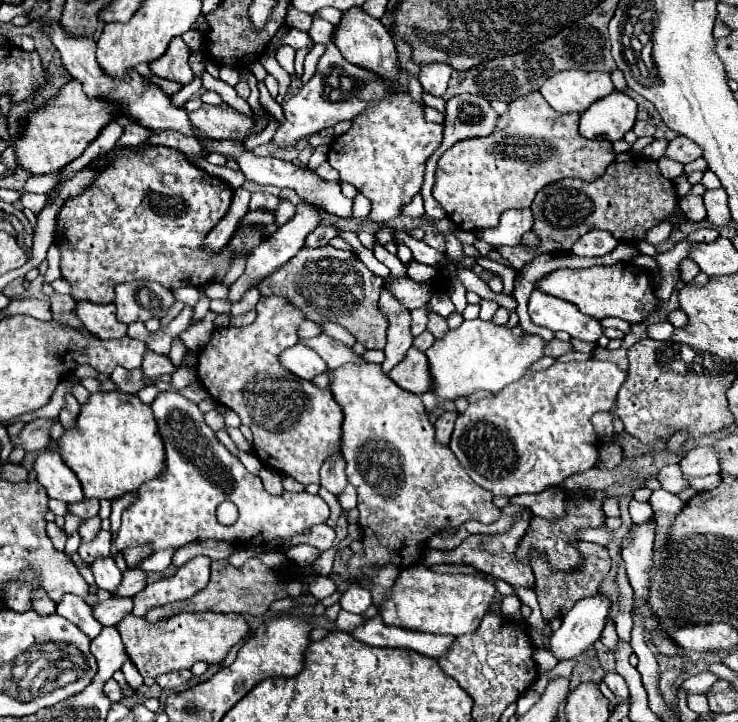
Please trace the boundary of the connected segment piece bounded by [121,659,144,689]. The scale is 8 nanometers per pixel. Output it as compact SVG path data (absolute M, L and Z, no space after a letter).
M129 659L124 662L121 671L132 688L138 689L144 684L143 677L139 673L136 666Z

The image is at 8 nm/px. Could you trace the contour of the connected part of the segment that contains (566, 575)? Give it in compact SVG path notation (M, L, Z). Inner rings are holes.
M579 542L577 550L579 550L579 556L583 560L581 568L577 568L577 570L553 570L549 566L549 562L545 560L545 554L531 550L531 568L533 568L535 580L537 580L535 582L535 594L539 598L539 606L541 606L545 620L561 618L561 616L565 616L565 612L569 608L573 608L573 604L577 600L595 596L599 592L601 580L609 574L611 558L609 558L609 552L605 550L605 546L593 544L593 542Z

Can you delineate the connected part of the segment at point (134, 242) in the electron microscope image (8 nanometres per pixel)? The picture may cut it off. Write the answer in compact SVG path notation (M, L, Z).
M147 144L145 148L117 148L117 150L111 150L109 154L113 154L111 158L105 160L103 166L95 168L95 180L79 194L79 196L71 196L67 198L67 202L63 204L59 216L57 216L57 230L55 230L55 244L59 246L61 250L61 276L69 282L71 286L71 298L75 302L93 302L93 304L109 304L113 302L115 298L115 292L113 288L121 282L131 282L131 280L151 280L151 282L159 282L161 286L169 288L169 290L175 290L175 288L181 288L181 286L201 286L201 284L207 284L211 282L213 278L213 268L207 264L207 258L217 254L209 248L203 246L203 236L217 224L217 220L221 220L225 216L225 212L229 210L231 206L231 200L233 200L233 188L221 180L221 178L215 178L215 176L209 176L205 170L197 168L195 164L191 164L187 160L187 156L175 148L167 148L167 146L159 146L159 144Z

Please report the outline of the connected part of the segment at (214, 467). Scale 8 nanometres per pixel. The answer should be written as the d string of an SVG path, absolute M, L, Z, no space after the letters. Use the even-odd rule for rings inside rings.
M161 392L155 402L151 404L159 434L165 444L165 470L153 478L147 480L137 492L139 500L123 512L123 522L119 532L113 536L119 550L125 550L133 544L151 544L153 550L159 548L177 548L195 540L225 540L231 544L245 544L245 546L263 546L275 540L285 540L297 534L305 534L315 524L321 524L329 518L329 506L323 502L321 496L313 496L307 492L287 492L273 496L263 488L263 482L257 474L247 472L247 468L239 462L237 456L233 456L225 444L221 444L215 436L215 432L203 422L203 412L197 408L197 404L189 402L181 394L175 392ZM223 500L231 500L239 508L239 520L233 526L223 526L215 518L215 510Z

